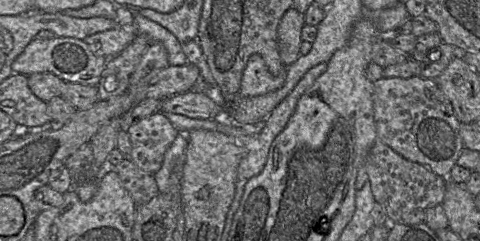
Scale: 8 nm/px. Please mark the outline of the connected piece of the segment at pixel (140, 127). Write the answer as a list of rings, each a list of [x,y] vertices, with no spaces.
[[[159,111],[136,121],[127,132],[131,141],[130,159],[151,175],[160,170],[166,151],[179,133]]]

